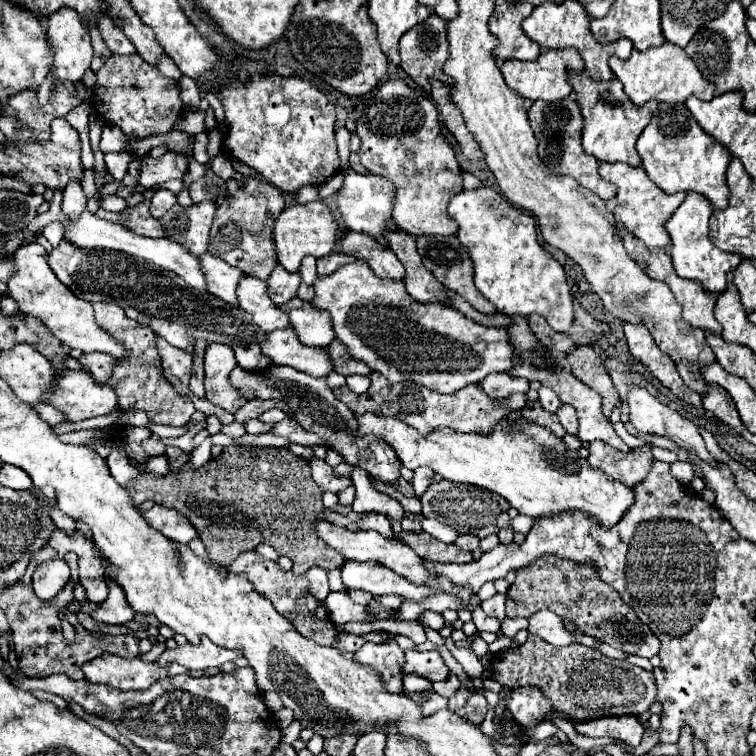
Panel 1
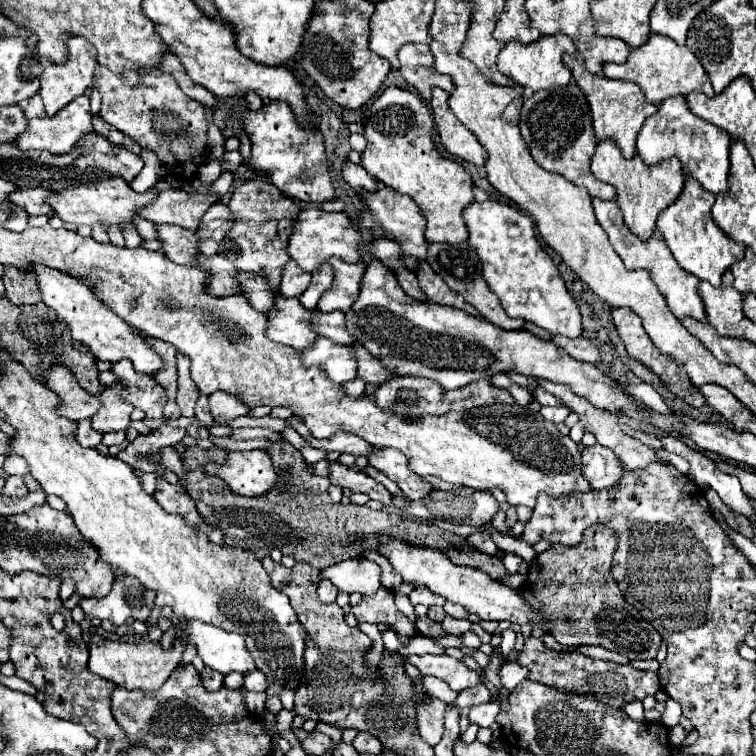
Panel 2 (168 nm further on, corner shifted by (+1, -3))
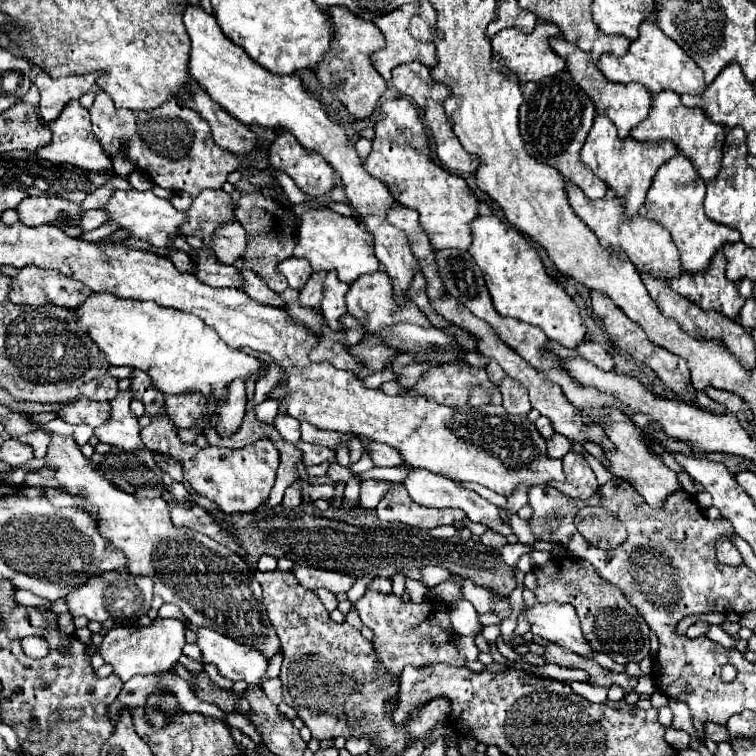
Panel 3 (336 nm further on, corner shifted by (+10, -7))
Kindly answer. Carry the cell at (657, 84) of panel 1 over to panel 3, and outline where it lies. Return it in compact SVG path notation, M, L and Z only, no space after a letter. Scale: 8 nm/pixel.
M644 21L640 27L640 35L636 41L630 43L630 49L624 57L610 57L602 55L598 61L598 69L608 81L614 83L640 83L644 85L652 95L660 91L674 91L678 95L702 95L706 85L704 85L704 73L702 69L682 51L670 37L666 37L654 23Z

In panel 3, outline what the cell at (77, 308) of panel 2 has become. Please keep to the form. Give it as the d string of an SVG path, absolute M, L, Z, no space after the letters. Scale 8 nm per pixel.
M96 291L86 297L82 305L72 309L72 313L78 319L78 327L106 355L108 365L126 365L146 371L152 377L154 389L162 393L212 393L218 405L224 389L234 379L246 381L260 367L258 359L244 351L230 349L198 317L150 301L122 299L110 291Z

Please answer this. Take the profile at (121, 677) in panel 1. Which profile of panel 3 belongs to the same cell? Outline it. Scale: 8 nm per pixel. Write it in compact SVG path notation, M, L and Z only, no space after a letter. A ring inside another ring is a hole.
M156 619L152 625L144 629L134 627L114 627L108 629L98 653L102 655L104 663L110 663L114 667L114 675L118 675L124 683L132 679L134 675L148 675L148 673L162 673L170 671L178 657L182 655L184 647L184 625L178 619ZM108 631L114 631L114 635L108 639Z

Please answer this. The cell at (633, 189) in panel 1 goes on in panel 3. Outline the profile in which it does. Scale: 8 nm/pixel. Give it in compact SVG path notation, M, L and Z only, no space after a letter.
M596 115L588 139L580 151L580 159L594 171L598 179L602 179L608 185L608 189L614 191L616 197L624 199L624 217L632 219L642 211L646 193L652 185L658 167L670 161L676 153L678 151L672 143L634 143L630 137L618 139L616 127L610 123L610 119L606 119L606 115Z

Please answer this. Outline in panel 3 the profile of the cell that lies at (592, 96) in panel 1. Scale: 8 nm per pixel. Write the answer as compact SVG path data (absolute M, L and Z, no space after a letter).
M562 37L550 39L550 47L552 47L552 51L556 55L566 59L566 67L568 67L570 75L574 77L574 81L590 97L590 101L594 103L596 113L608 115L608 119L616 125L620 139L626 139L630 135L630 129L636 123L640 123L642 119L646 119L646 115L648 115L648 111L652 107L652 95L646 95L646 87L638 87L638 83L620 85L620 83L610 83L608 79L602 79L602 73L596 69L594 63L588 61L588 55L584 51L580 51L578 47L574 47L574 43L566 43Z

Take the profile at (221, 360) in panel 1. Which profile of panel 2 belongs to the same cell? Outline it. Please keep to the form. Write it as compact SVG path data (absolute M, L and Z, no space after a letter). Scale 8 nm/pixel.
M217 391L209 397L209 407L211 407L215 421L221 425L227 425L227 421L233 421L249 413L249 409L238 398L223 391Z

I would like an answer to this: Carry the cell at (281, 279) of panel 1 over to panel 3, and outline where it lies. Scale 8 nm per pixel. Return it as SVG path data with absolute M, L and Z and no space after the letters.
M294 257L278 263L278 271L286 277L288 285L290 285L292 289L296 289L296 291L302 291L304 285L306 285L306 281L308 281L310 275L312 275L310 265L306 263L306 259L294 259Z

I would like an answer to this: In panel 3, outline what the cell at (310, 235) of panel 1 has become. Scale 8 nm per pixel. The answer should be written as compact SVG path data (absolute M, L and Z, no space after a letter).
M330 209L306 211L300 217L294 257L308 259L312 265L312 271L332 271L332 269L338 271L338 275L346 283L356 281L364 273L374 273L380 269L380 263L374 255L374 239L366 231L366 227L352 217L344 217Z

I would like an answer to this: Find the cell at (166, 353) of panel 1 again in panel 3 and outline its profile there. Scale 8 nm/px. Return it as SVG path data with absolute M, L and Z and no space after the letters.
M196 391L186 395L166 395L164 403L166 403L166 413L170 421L180 429L190 427L206 411L206 399L202 393L196 393Z

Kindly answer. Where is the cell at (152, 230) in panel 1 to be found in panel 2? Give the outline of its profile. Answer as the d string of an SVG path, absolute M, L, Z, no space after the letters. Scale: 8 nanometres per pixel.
M157 225L157 233L159 241L163 243L163 253L173 263L185 267L199 267L195 259L199 255L199 239L193 231L175 225Z

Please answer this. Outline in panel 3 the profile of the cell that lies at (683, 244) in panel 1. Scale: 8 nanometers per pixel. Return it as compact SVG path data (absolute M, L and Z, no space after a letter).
M676 155L666 163L666 167L658 169L658 175L654 175L654 183L646 195L646 219L660 223L672 237L672 243L678 247L682 271L684 273L704 273L708 271L712 257L726 245L726 243L738 243L738 231L730 227L722 227L720 223L710 223L704 215L704 193L706 183L694 175L694 167L682 159L682 155Z

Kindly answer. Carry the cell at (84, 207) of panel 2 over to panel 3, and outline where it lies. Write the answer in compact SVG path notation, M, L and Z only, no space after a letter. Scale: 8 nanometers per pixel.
M136 189L118 191L118 209L114 209L114 201L106 203L100 209L108 213L106 223L114 223L118 229L128 231L134 239L148 241L154 247L166 247L172 241L172 237L178 235L178 227L186 217L182 211L176 211L170 201L158 199L152 191L136 191Z

